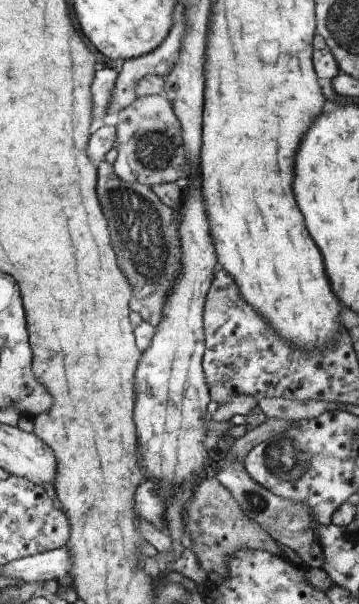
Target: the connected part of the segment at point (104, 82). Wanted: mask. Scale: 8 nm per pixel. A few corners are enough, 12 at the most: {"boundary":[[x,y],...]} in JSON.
{"boundary":[[96,71],[92,83],[93,134],[104,127],[118,71]]}

